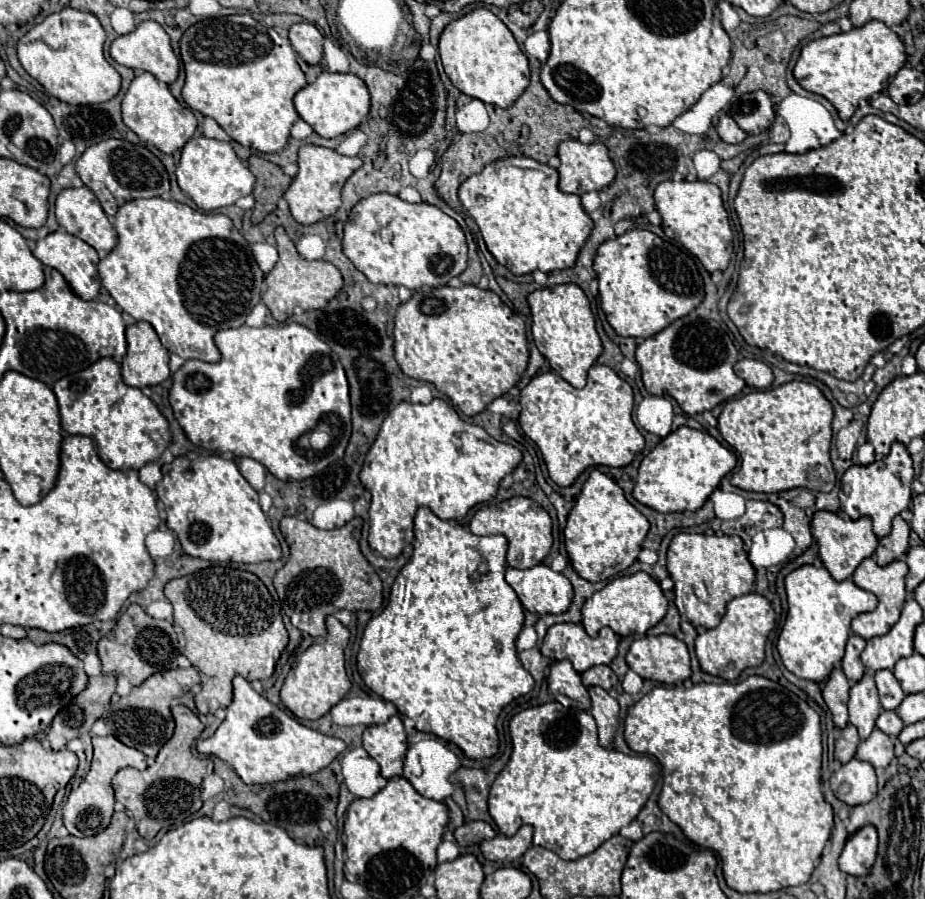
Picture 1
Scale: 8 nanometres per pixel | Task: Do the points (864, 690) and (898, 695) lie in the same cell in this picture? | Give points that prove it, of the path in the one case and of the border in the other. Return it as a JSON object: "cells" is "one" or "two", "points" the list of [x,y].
{"cells":"two","points":[[872,673],[875,679],[876,687],[878,688],[880,703],[883,707],[883,710]]}

